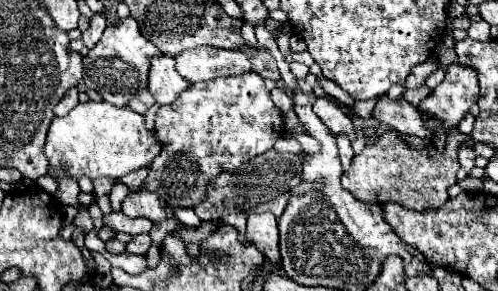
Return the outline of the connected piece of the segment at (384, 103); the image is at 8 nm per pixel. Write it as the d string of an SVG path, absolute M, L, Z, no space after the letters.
M380 95L378 103L374 105L372 113L370 113L376 121L388 125L390 129L398 131L398 133L406 133L406 135L418 135L418 137L428 137L432 133L434 127L438 127L438 123L434 123L434 119L428 121L428 127L424 125L422 113L410 105L406 99L388 99L388 95Z

